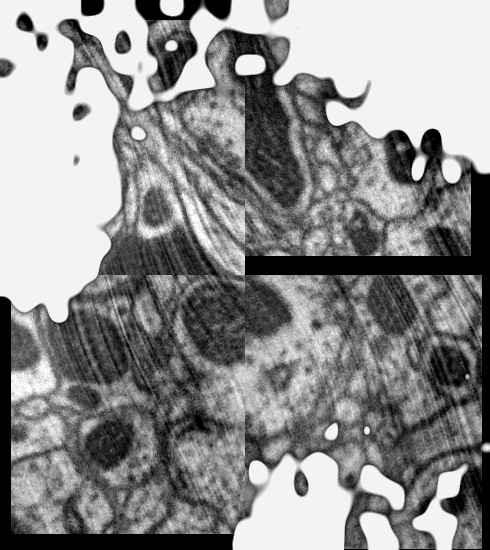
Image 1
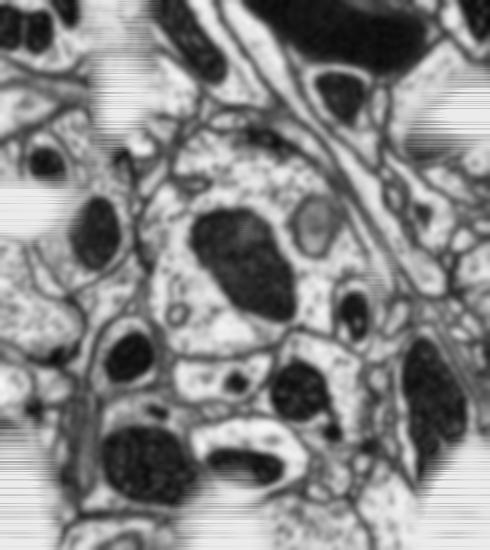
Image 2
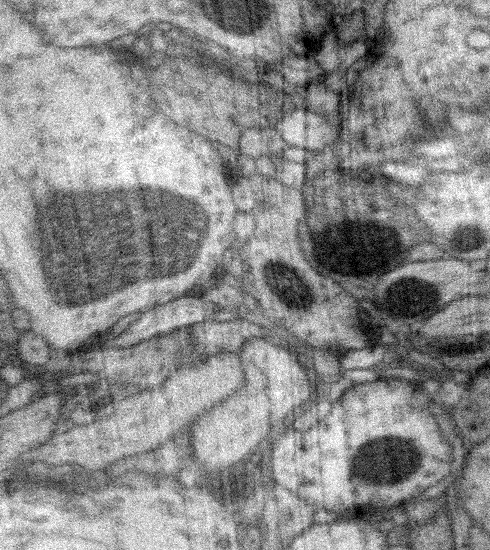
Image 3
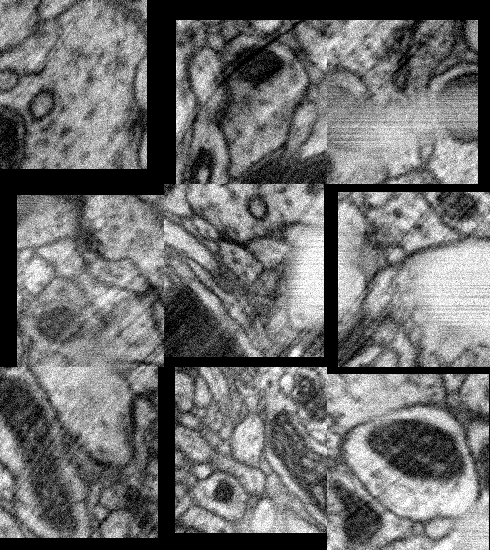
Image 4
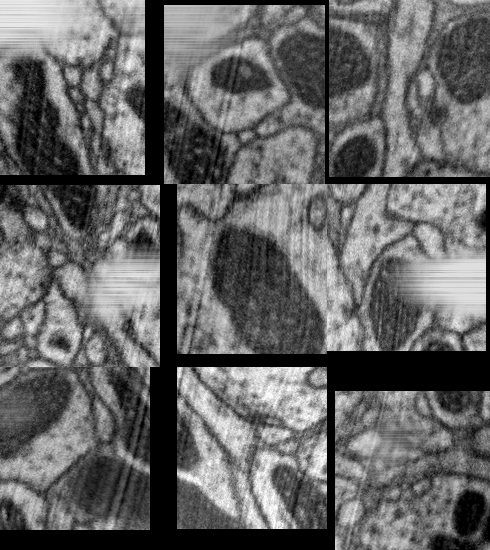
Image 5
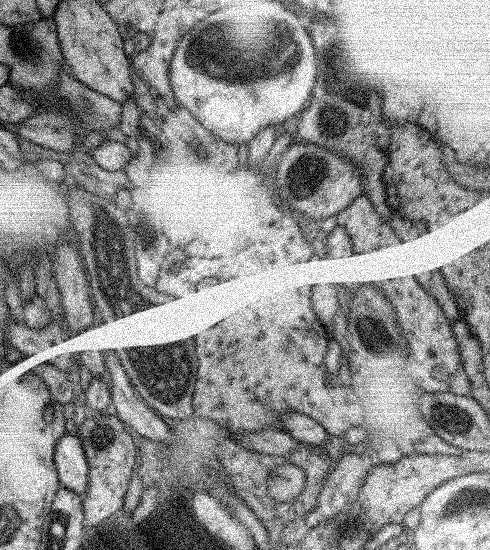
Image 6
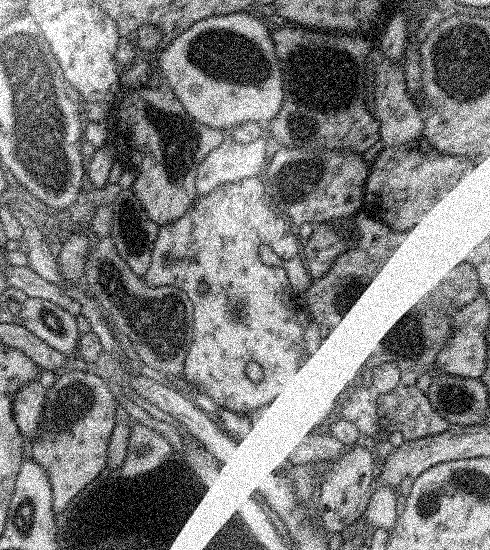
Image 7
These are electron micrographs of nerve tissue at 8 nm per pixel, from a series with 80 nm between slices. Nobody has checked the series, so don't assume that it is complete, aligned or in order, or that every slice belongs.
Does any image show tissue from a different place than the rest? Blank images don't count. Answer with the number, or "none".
3

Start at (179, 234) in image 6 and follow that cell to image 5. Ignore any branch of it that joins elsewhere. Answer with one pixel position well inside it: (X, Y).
(182, 164)

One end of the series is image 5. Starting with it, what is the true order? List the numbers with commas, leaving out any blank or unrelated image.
5, 2, 1, 7, 4, 6

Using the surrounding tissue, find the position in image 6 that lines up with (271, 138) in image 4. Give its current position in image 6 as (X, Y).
(113, 498)

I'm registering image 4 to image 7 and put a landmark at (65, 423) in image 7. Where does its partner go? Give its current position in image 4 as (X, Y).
(238, 84)

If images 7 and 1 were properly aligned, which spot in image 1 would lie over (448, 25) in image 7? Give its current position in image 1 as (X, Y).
(195, 287)

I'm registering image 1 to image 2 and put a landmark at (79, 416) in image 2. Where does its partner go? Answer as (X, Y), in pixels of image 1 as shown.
(151, 379)

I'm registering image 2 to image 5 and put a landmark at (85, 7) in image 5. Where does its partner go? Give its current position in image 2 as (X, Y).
(380, 531)

